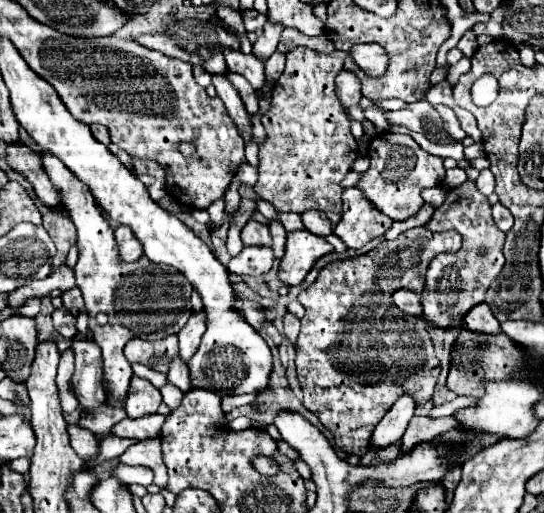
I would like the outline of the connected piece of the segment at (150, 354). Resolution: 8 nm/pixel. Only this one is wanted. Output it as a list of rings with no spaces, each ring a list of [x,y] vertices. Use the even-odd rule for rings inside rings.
[[[168,335],[158,341],[132,339],[124,347],[124,355],[130,363],[142,363],[166,375],[170,369],[170,363],[178,357],[178,337]]]

